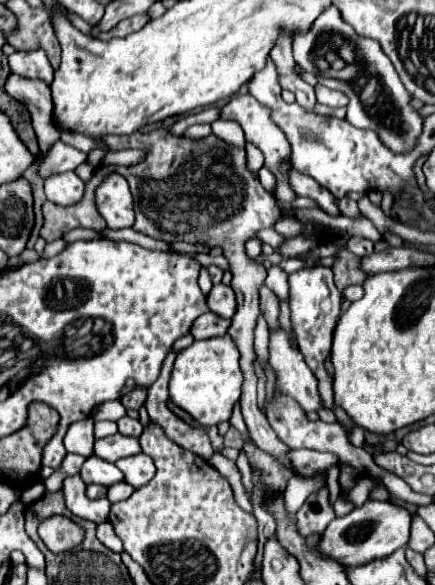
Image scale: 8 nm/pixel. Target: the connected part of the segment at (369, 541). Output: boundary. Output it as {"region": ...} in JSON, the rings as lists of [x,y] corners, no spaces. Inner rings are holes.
{"region":[[[368,500],[342,518],[334,518],[320,536],[318,550],[342,566],[362,566],[374,558],[390,556],[394,550],[408,544],[410,512],[390,502]]]}

